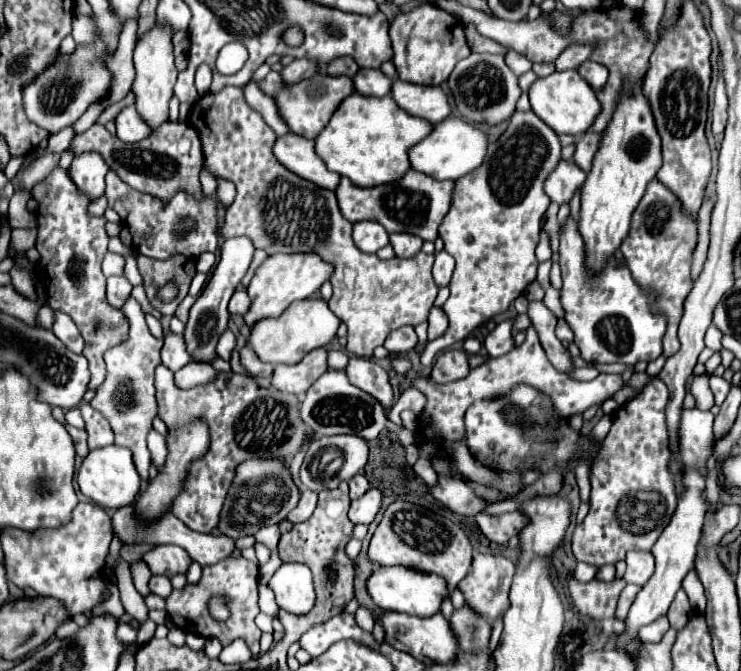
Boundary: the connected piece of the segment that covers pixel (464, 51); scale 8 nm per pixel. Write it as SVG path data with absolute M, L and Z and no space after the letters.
M424 4L412 12L398 14L390 24L390 38L394 48L392 62L396 66L398 78L412 84L440 86L448 80L456 62L470 56L464 26L452 14L444 12L434 4Z

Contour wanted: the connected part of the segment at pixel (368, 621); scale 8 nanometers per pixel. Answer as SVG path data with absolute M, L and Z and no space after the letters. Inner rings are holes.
M358 606L358 610L356 610L356 620L358 620L358 624L362 624L362 628L366 628L366 630L372 630L372 626L374 626L374 614L372 614L366 606Z

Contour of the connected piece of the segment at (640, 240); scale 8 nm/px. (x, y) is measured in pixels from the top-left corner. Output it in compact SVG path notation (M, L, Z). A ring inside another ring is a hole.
M654 178L648 184L646 194L642 196L638 208L632 214L630 232L622 240L620 250L626 258L626 266L630 268L634 280L638 280L646 288L652 288L658 294L658 308L666 312L668 332L664 336L664 356L672 356L674 352L678 352L676 330L684 312L682 310L684 298L692 288L690 264L694 246L696 246L696 220L684 216L678 198Z

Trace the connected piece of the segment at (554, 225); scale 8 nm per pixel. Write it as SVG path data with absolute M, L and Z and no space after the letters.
M550 202L548 210L546 210L546 222L544 222L544 230L550 234L552 238L552 252L558 250L558 220L556 220L556 212L558 212L558 204Z

